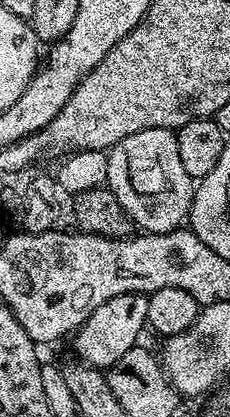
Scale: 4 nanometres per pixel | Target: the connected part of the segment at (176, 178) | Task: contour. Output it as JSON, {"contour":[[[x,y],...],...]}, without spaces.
{"contour":[[[147,129],[138,131],[107,150],[109,163],[106,185],[112,189],[114,197],[137,230],[146,233],[169,233],[181,228],[189,220],[192,212],[194,179],[186,175],[186,166],[178,155],[178,139],[170,129]]]}

